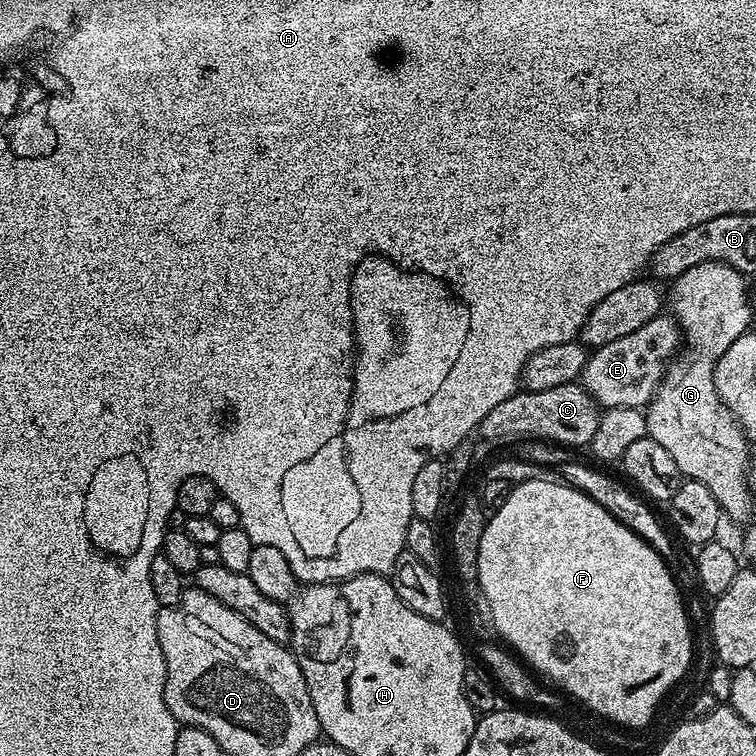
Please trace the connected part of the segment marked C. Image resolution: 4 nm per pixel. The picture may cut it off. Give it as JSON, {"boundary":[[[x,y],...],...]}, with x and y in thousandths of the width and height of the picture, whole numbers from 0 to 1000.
{"boundary":[[[767,505],[749,511],[733,511],[733,516],[701,519],[685,516],[669,532],[663,532],[638,553],[634,575],[646,582],[661,582],[665,577],[702,579],[742,589],[751,595],[782,589],[791,569],[796,540]]]}

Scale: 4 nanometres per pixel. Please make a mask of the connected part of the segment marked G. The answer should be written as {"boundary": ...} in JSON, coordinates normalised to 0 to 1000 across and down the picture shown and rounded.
{"boundary":[[[929,347],[929,352],[913,352],[913,357],[907,357],[902,361],[902,364],[888,372],[886,381],[889,381],[889,409],[886,409],[886,417],[889,422],[899,430],[902,455],[907,462],[907,466],[910,460],[910,471],[901,470],[885,481],[884,493],[881,493],[877,503],[873,504],[870,516],[864,521],[862,529],[858,532],[854,541],[854,549],[857,553],[857,575],[861,577],[865,585],[870,585],[870,590],[881,590],[881,595],[886,601],[886,606],[892,606],[892,612],[897,615],[901,631],[929,638],[929,643],[934,643],[934,648],[939,648],[939,653],[944,653],[944,659],[950,659],[954,679],[956,679],[962,687],[964,683],[966,687],[980,688],[980,690],[988,689],[991,684],[996,681],[995,661],[997,661],[997,652],[995,652],[989,646],[989,616],[992,612],[989,591],[992,591],[992,583],[989,578],[985,577],[979,560],[968,552],[968,544],[966,544],[966,541],[955,532],[955,526],[944,511],[944,495],[942,491],[947,487],[947,480],[950,479],[952,470],[959,466],[963,459],[967,458],[975,447],[978,447],[978,444],[983,444],[985,439],[991,438],[993,429],[989,427],[995,423],[995,407],[989,403],[989,381],[984,377],[984,370],[985,366],[980,362],[980,360],[971,357],[966,352],[960,352],[955,347]]]}

